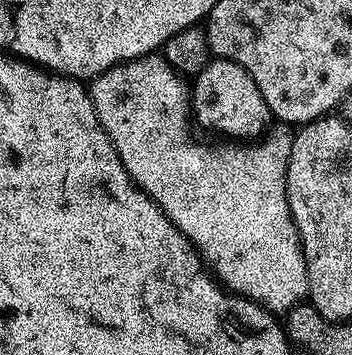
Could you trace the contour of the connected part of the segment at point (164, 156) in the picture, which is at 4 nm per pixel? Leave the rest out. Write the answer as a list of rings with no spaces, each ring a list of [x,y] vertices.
[[[154,54],[152,56],[140,56],[134,60],[128,60],[122,64],[117,64],[111,70],[107,70],[103,77],[103,82],[93,82],[88,85],[89,97],[93,99],[95,114],[103,126],[103,130],[111,138],[127,174],[131,177],[137,187],[149,195],[154,202],[160,206],[179,226],[179,230],[189,241],[196,246],[197,251],[202,257],[215,269],[216,277],[230,291],[236,292],[238,296],[246,296],[248,300],[254,300],[256,304],[267,309],[274,314],[284,314],[290,308],[302,303],[309,295],[309,279],[307,278],[307,266],[305,265],[305,255],[301,249],[301,235],[297,233],[297,227],[291,214],[291,206],[287,202],[287,190],[285,189],[285,175],[287,174],[287,162],[291,154],[292,135],[288,131],[277,132],[274,136],[269,137],[263,144],[245,148],[249,146],[231,146],[227,148],[209,149],[203,144],[196,144],[189,137],[189,124],[191,128],[191,92],[187,87],[186,81],[177,75],[177,71],[166,62],[164,55]]]

